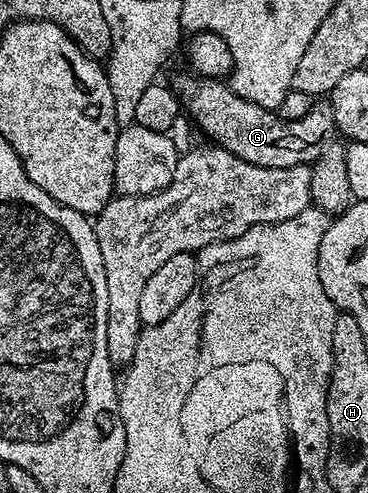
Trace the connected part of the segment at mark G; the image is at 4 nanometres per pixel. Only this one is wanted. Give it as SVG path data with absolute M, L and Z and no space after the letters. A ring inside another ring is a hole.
M190 76L186 82L186 95L180 98L183 111L190 113L190 118L207 134L209 141L215 146L232 152L240 160L248 160L248 164L256 164L264 168L292 168L313 164L316 156L324 152L327 142L335 137L336 116L332 116L329 101L315 101L308 116L300 116L295 122L285 122L275 111L264 108L252 100L244 100L225 81L217 78L199 79Z

